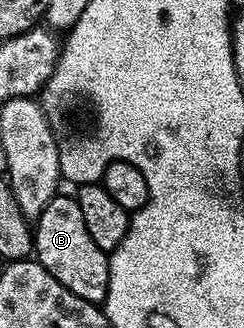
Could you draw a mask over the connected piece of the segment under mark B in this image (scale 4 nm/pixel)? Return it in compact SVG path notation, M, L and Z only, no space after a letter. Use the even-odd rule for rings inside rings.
M65 192L55 194L52 200L48 200L44 212L40 212L32 229L33 257L36 261L48 268L48 272L52 272L52 276L56 276L56 280L60 280L64 288L68 288L68 292L76 292L80 300L105 303L110 279L110 260L107 251L101 250L88 233L77 197L70 195L69 198Z

